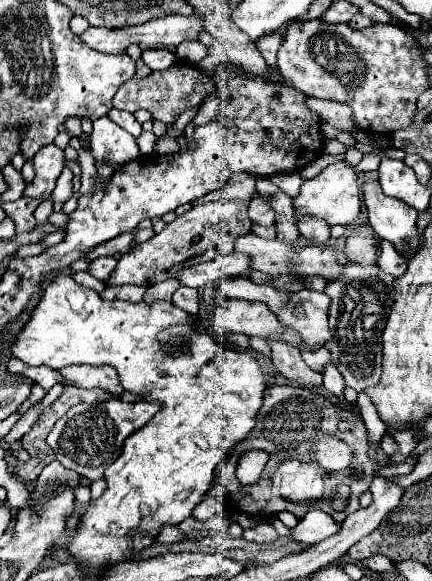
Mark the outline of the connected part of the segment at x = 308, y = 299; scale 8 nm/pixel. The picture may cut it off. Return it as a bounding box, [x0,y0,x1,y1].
[220,275,330,347]

